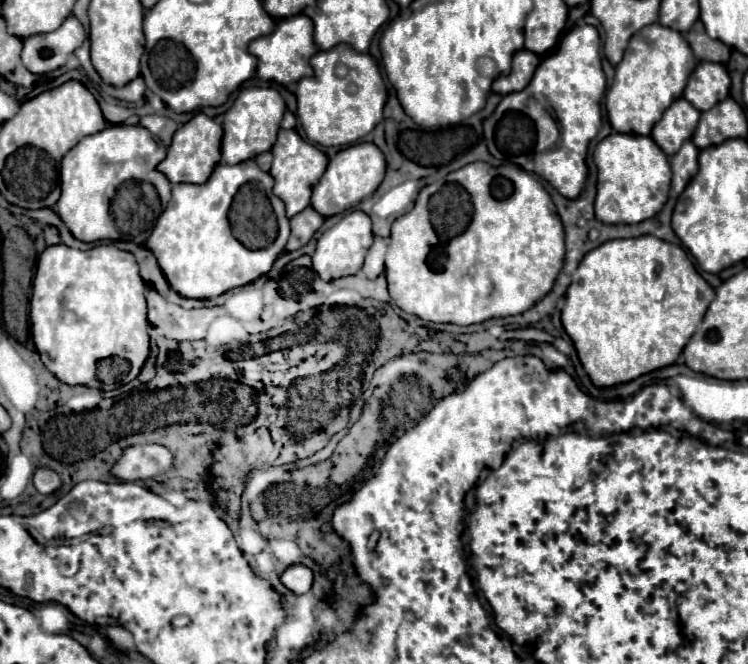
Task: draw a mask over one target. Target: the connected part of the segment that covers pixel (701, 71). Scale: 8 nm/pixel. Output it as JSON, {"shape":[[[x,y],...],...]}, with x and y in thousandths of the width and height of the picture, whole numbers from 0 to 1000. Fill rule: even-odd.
{"shape":[[[934,95],[921,116],[913,146],[934,167],[945,167],[975,143],[975,113],[964,95]]]}

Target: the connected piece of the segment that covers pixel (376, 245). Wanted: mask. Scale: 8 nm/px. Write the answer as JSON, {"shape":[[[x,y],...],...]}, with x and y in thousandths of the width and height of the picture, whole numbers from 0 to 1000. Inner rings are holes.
{"shape":[[[501,357],[491,387],[488,387],[488,399],[485,399],[485,411],[493,420],[501,420],[512,411],[512,393],[515,393],[515,381],[517,381],[517,360],[512,357]]]}

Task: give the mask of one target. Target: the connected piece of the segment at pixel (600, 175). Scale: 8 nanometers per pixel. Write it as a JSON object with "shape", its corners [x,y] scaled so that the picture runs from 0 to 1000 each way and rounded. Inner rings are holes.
{"shape":[[[817,200],[798,218],[793,242],[798,248],[798,330],[806,336],[854,336],[884,318],[897,282],[897,252],[870,206]]]}

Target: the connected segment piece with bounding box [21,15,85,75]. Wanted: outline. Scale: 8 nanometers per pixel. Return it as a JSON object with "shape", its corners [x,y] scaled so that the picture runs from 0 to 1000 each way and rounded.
{"shape":[[[92,23],[79,44],[68,50],[41,53],[39,59],[33,59],[28,92],[47,113],[68,110],[84,101],[90,86],[103,71],[108,71],[111,62],[114,62],[114,44],[108,32]]]}

